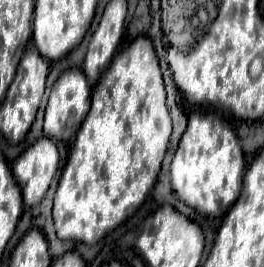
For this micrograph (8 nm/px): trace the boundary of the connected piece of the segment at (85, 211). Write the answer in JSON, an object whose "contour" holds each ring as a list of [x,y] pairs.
{"contour":[[[139,36],[127,48],[117,52],[115,60],[101,76],[99,84],[93,88],[89,114],[75,136],[67,166],[63,168],[55,192],[53,220],[55,220],[57,238],[83,244],[97,244],[105,234],[113,232],[127,218],[131,218],[145,202],[149,190],[155,186],[169,144],[169,136],[171,136],[171,116],[165,106],[165,86],[159,70],[159,60],[153,44],[147,38]]]}

